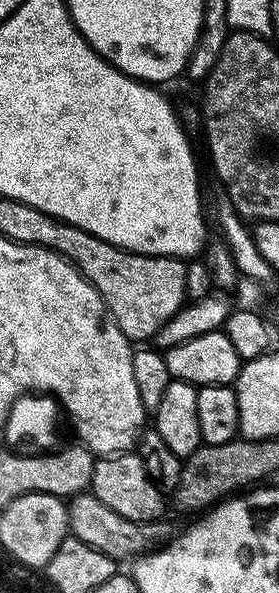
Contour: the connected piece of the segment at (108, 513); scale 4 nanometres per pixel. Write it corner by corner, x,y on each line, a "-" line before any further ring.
80,493
70,500
69,531
74,538
85,541
85,545
93,545
93,549
105,553
116,561
122,559
131,561
144,553
150,553
164,546
173,535
167,521
153,523
129,521
129,517
121,517
121,513
113,513
109,505
105,505
90,493

